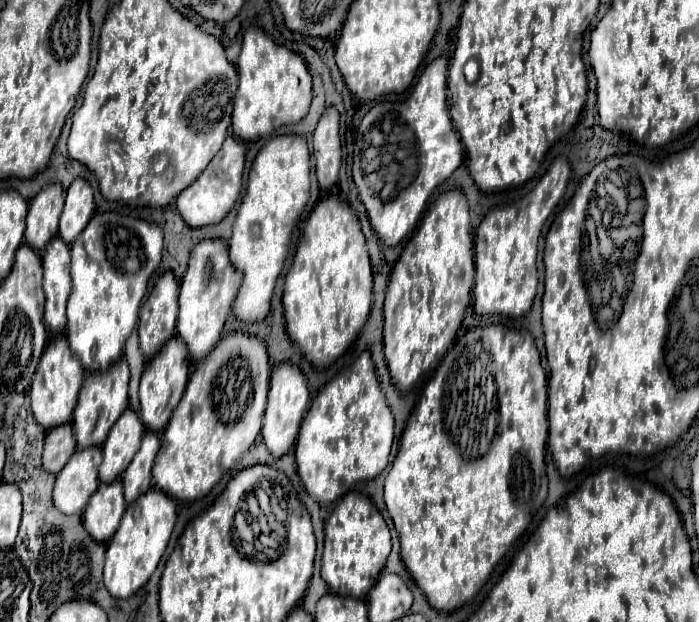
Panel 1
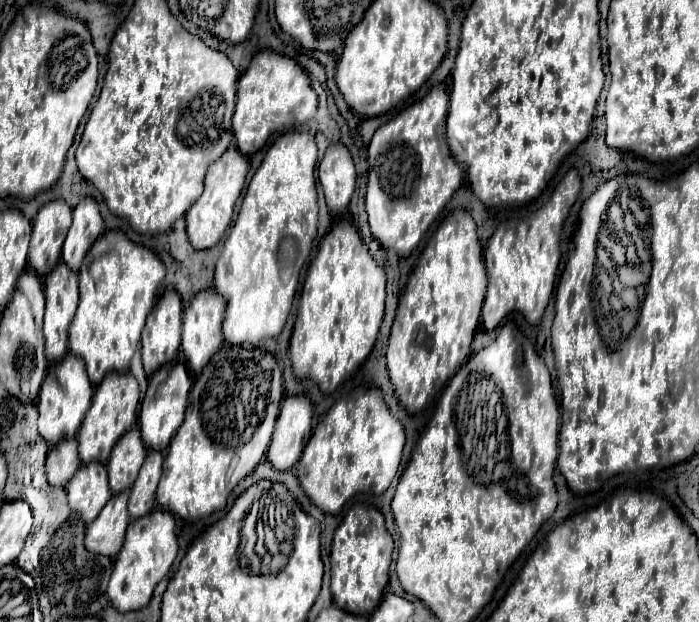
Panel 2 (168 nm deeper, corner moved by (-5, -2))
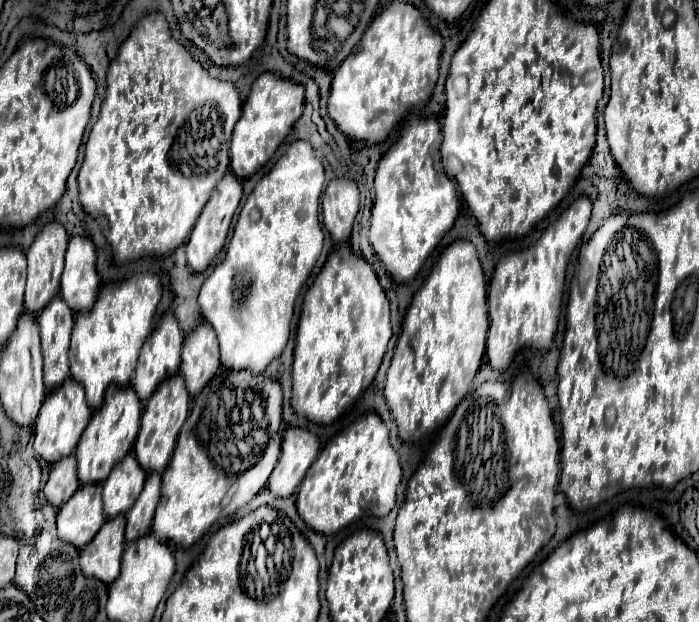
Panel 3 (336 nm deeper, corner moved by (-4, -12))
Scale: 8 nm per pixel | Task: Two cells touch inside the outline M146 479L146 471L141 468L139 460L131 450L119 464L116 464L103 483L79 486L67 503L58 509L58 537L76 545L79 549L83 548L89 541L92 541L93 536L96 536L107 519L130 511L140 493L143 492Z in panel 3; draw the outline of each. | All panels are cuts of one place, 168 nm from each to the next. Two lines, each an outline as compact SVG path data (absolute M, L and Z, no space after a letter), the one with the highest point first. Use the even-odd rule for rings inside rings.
M133 451L116 464L110 475L103 482L103 507L107 519L128 513L143 492L147 479L146 471L141 468Z
M103 483L81 485L67 503L58 509L57 535L61 540L79 549L92 541L107 520L102 492Z

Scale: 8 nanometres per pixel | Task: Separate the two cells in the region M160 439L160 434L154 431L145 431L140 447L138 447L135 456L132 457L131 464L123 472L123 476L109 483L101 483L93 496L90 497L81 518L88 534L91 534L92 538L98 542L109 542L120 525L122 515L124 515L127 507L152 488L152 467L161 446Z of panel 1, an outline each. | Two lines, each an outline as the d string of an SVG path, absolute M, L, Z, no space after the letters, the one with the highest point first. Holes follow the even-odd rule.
M145 431L140 447L132 457L131 464L120 477L127 505L135 503L139 496L152 488L152 467L160 448L160 434Z
M120 478L101 483L81 514L83 526L92 538L107 543L114 536L127 507Z

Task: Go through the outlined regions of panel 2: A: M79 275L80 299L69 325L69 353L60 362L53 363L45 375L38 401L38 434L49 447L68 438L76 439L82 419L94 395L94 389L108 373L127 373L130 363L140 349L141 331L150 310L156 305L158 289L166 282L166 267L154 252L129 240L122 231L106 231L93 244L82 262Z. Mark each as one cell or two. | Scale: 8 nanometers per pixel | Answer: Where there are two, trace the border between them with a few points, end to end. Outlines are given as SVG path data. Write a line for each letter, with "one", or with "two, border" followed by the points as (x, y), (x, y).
A: two, border (69, 353), (77, 355), (84, 363), (85, 372), (94, 388)

